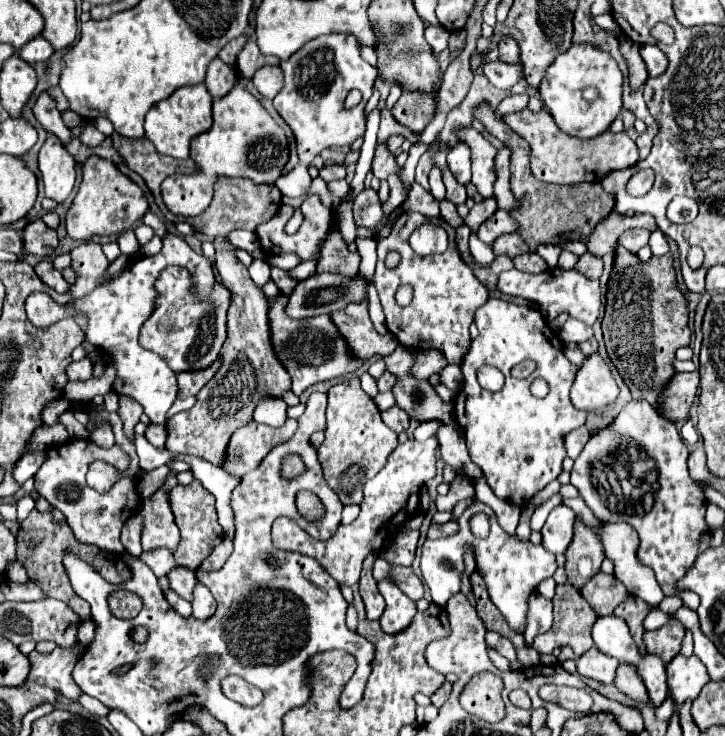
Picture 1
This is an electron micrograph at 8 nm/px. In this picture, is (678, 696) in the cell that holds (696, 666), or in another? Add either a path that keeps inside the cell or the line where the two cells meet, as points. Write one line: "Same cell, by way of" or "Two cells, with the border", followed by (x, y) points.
Same cell, by way of (687, 688)

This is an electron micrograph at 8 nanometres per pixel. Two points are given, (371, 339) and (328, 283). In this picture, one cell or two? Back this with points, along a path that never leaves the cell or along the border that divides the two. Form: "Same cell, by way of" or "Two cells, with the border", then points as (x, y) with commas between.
Two cells, with the border (331, 315), (333, 312), (343, 310), (343, 308), (346, 308), (349, 304), (360, 304), (364, 301), (367, 303)

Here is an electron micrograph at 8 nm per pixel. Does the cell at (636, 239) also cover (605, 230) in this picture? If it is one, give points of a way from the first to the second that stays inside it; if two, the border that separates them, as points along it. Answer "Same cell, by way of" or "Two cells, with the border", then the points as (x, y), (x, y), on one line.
Two cells, with the border (618, 245), (619, 238), (623, 235), (623, 232), (626, 232), (627, 230), (633, 228), (644, 228), (650, 230), (652, 233)

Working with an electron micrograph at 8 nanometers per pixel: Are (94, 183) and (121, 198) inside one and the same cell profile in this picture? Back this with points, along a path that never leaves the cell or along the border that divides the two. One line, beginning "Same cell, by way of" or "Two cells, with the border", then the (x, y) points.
Same cell, by way of (108, 192)

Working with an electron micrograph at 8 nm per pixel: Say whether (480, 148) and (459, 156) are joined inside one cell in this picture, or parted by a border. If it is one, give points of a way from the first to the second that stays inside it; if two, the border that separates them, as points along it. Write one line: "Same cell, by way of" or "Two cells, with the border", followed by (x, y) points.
Two cells, with the border (459, 142), (467, 144), (469, 150), (471, 151), (471, 183)

